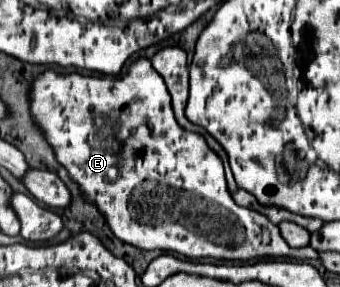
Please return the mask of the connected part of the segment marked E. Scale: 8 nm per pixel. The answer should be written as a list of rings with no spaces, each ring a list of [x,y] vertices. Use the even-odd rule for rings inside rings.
[[[137,58],[123,76],[115,78],[45,70],[29,88],[29,104],[31,116],[53,148],[57,162],[61,162],[69,178],[79,184],[85,202],[95,204],[105,216],[111,232],[119,240],[139,250],[169,250],[193,260],[257,260],[263,256],[317,260],[317,252],[311,246],[291,248],[269,218],[233,202],[221,158],[209,148],[201,134],[189,132],[177,124],[167,86],[147,58]],[[103,126],[115,126],[113,136],[105,134]]]

